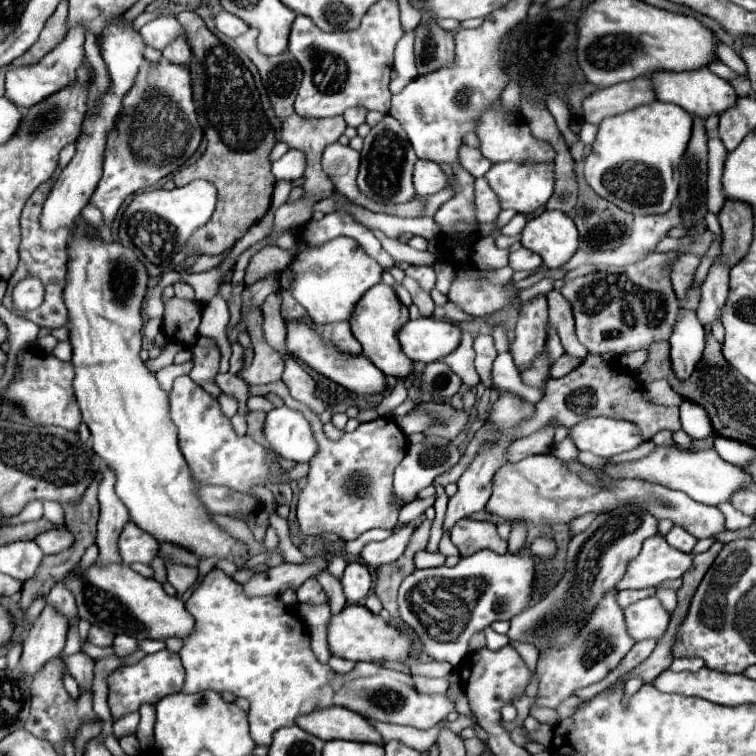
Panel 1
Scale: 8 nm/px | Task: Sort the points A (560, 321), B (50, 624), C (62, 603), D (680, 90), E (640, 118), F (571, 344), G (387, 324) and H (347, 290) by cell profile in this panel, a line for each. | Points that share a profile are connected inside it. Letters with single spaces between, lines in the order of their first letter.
A F
B
C
D
E
G
H

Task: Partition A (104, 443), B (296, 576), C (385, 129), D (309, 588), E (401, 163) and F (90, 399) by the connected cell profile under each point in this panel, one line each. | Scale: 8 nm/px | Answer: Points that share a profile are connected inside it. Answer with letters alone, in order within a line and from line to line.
A F
B
C E
D

